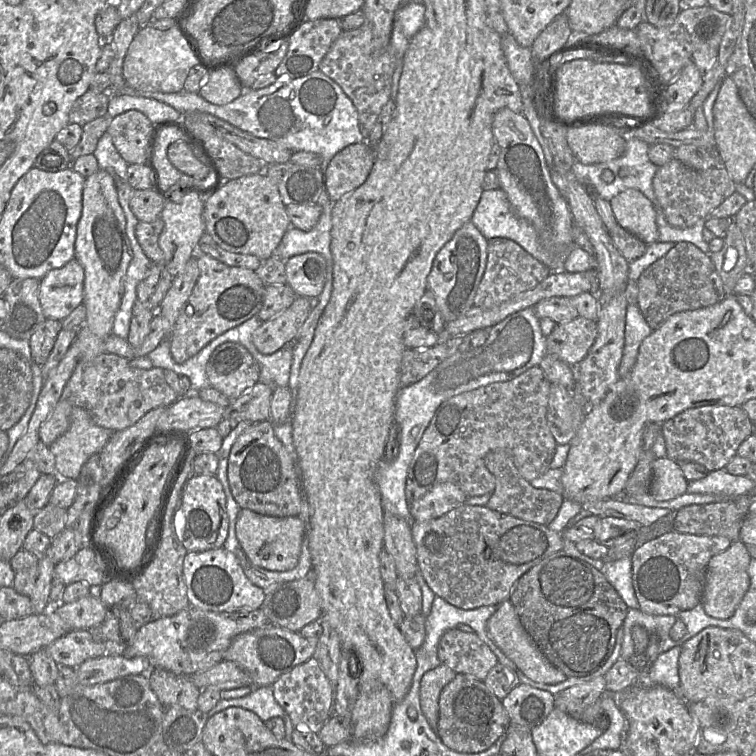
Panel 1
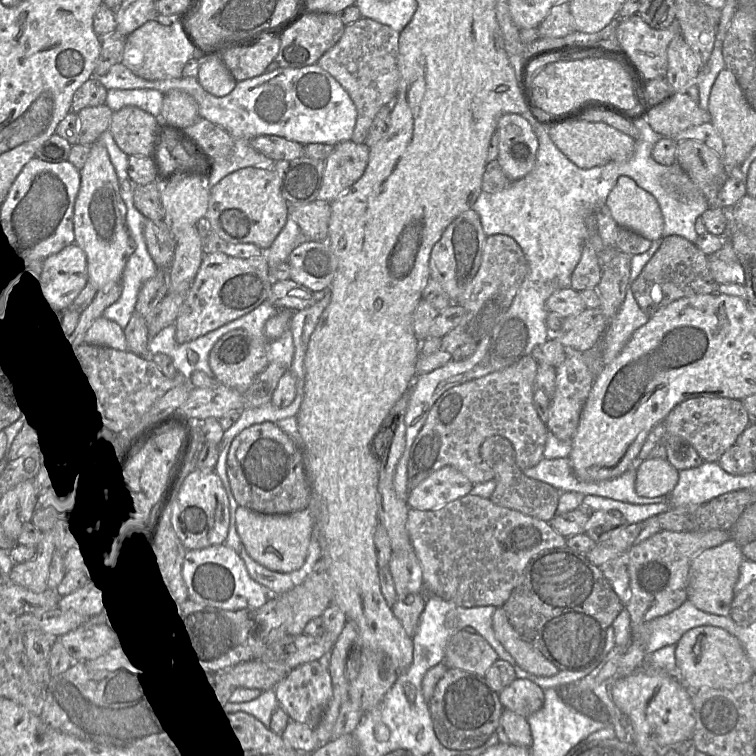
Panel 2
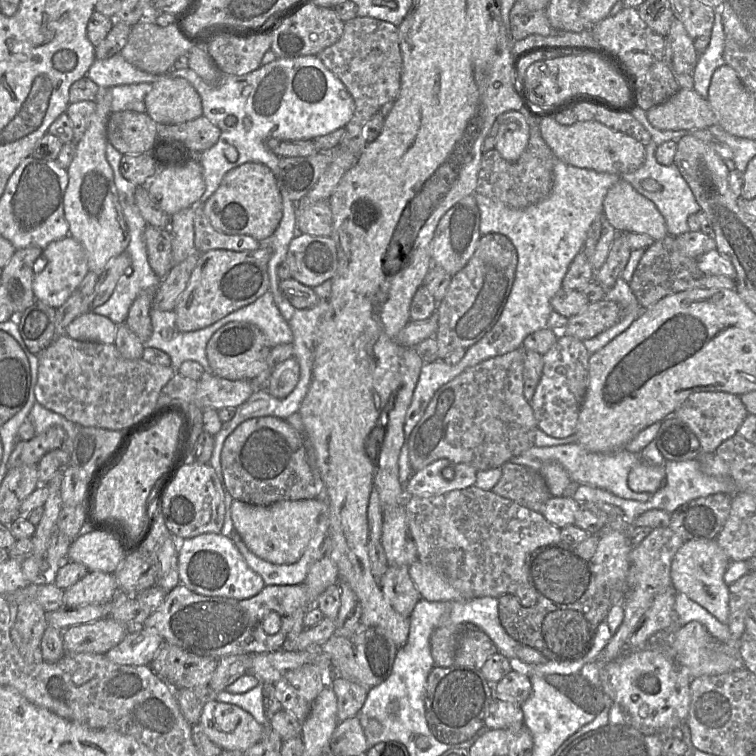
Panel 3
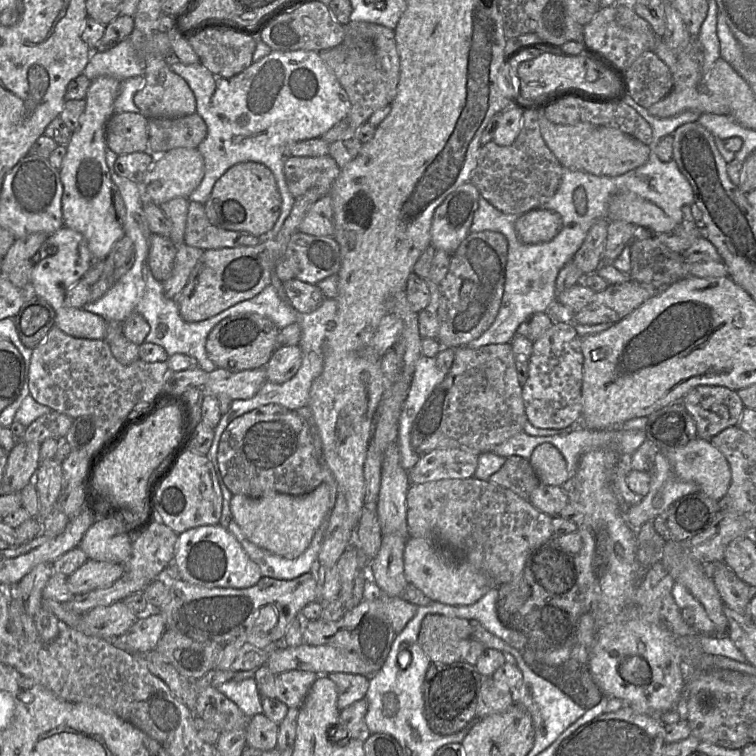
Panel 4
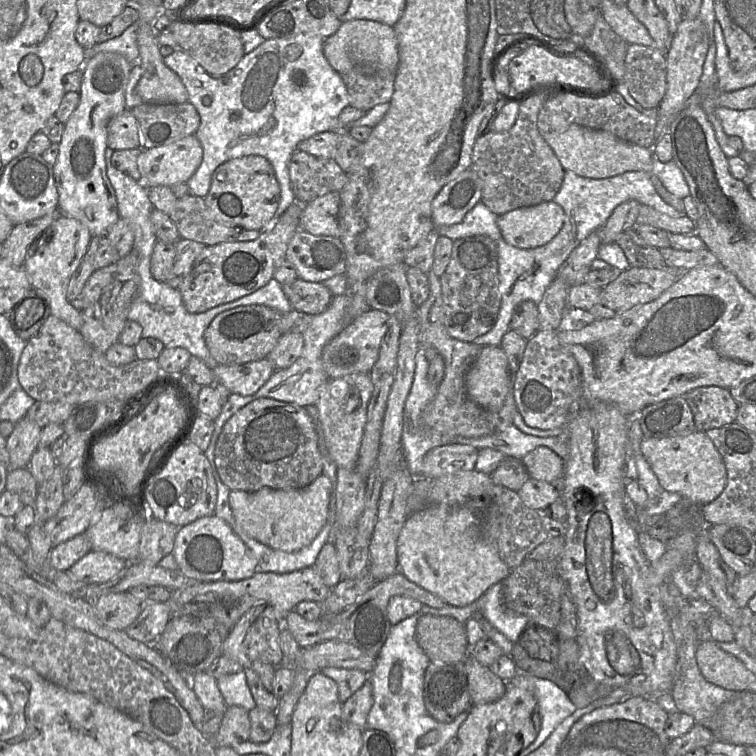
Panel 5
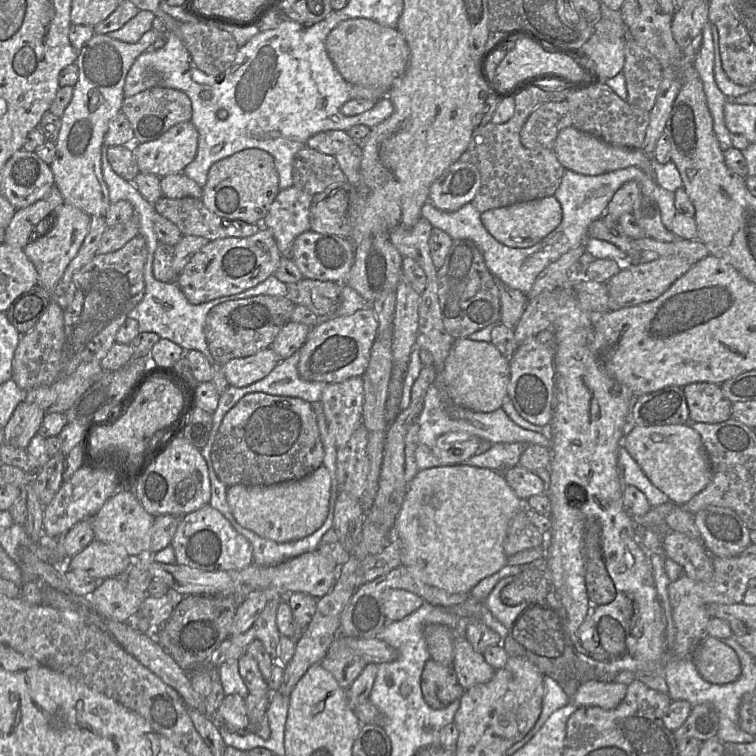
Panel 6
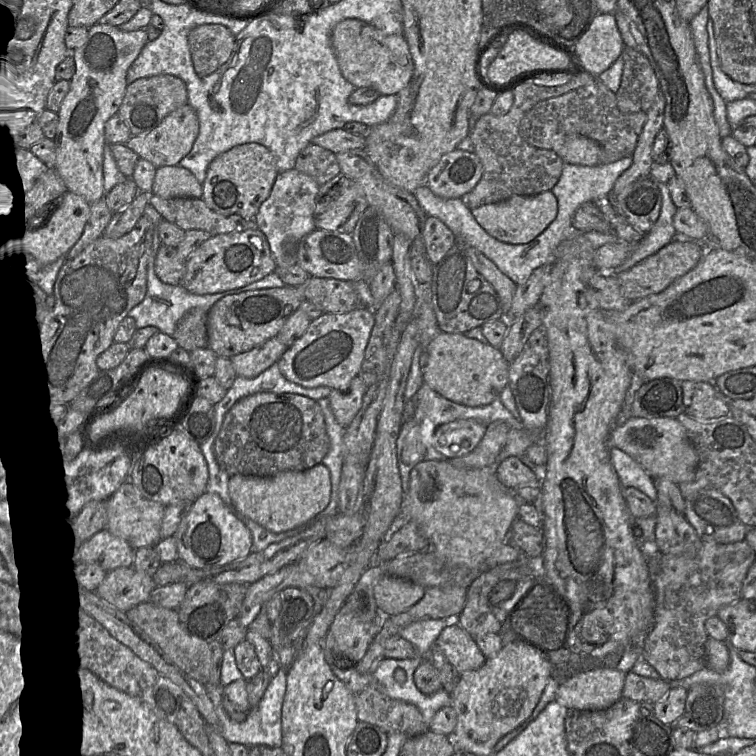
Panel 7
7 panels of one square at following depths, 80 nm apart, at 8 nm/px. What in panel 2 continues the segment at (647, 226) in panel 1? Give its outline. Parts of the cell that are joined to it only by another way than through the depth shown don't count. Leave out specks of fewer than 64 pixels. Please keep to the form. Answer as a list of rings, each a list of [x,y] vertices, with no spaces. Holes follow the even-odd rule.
[[[621,176],[605,205],[620,228],[656,241],[663,238],[664,219],[655,198],[632,179]]]

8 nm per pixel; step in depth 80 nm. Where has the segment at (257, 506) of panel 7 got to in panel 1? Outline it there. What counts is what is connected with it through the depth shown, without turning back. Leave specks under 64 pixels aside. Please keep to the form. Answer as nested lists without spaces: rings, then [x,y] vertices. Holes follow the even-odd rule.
[[[242,508],[236,522],[237,539],[248,559],[269,571],[284,572],[297,566],[304,533],[305,524],[298,516],[267,516]]]

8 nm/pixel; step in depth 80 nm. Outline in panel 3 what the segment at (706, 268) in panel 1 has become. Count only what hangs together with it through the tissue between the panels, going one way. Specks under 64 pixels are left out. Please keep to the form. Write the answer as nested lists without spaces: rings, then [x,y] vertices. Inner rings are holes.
[[[666,235],[645,249],[630,281],[630,287],[639,305],[645,310],[668,295],[693,288],[702,288],[704,275],[696,259],[680,251],[675,237]]]

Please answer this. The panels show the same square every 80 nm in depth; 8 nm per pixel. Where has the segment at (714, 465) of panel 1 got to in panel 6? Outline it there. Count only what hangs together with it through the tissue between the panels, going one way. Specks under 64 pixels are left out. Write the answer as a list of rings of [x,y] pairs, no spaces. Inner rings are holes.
[[[697,382],[686,385],[683,390],[689,409],[690,422],[716,424],[732,417],[732,402],[724,395],[720,385]]]

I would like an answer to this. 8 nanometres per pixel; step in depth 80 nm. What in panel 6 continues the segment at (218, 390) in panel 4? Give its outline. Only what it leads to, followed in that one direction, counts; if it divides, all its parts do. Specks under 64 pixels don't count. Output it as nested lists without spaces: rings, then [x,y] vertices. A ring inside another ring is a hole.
[[[272,347],[254,355],[235,358],[222,364],[222,370],[230,386],[246,387],[265,378],[280,362]]]

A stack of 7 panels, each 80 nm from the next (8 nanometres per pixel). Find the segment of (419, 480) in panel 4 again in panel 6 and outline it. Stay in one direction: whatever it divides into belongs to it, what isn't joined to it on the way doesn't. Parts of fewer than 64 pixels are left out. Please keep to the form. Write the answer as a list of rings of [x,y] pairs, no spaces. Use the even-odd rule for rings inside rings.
[[[449,432],[438,437],[435,454],[441,459],[441,466],[466,464],[476,454],[482,440],[465,432]]]

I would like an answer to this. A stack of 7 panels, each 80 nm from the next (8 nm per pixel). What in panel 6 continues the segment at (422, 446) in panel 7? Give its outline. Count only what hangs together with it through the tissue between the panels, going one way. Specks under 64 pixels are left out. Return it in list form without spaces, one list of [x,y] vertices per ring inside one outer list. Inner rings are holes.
[[[431,385],[424,397],[423,407],[416,421],[418,425],[417,445],[426,445],[426,449],[419,449],[413,442],[405,442],[405,471],[406,483],[411,483],[415,475],[419,472],[418,464],[421,468],[437,467],[442,465],[441,459],[435,454],[435,445],[438,437],[449,432],[465,432],[480,438],[482,441],[490,442],[492,445],[498,443],[526,443],[528,445],[540,445],[550,450],[551,438],[543,433],[526,430],[515,424],[503,408],[493,412],[475,412],[456,404],[450,404],[439,392],[437,385]],[[417,453],[417,458],[415,458]],[[418,459],[418,460],[417,460]],[[418,462],[418,463],[416,463]]]

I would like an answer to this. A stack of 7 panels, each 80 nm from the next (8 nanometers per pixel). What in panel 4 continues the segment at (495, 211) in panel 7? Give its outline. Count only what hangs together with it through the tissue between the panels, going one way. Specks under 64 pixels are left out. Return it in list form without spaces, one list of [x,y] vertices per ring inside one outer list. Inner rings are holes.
[[[541,207],[519,215],[515,222],[517,238],[525,244],[551,241],[562,229],[561,216]]]

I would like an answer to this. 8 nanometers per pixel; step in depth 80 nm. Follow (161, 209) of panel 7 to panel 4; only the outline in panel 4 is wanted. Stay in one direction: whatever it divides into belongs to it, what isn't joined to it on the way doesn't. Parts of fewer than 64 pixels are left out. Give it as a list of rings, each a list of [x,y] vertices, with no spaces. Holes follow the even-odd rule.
[[[189,200],[184,243],[202,250],[254,246],[261,238],[247,232],[225,230],[213,225],[203,203]]]

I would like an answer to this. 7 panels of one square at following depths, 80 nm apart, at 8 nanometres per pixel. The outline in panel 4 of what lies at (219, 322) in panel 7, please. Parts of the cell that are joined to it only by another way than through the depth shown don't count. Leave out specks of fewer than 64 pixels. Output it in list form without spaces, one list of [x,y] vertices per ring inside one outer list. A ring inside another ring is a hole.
[[[241,313],[221,320],[208,334],[206,352],[217,368],[230,372],[240,372],[266,367],[280,329],[267,317],[256,313]]]

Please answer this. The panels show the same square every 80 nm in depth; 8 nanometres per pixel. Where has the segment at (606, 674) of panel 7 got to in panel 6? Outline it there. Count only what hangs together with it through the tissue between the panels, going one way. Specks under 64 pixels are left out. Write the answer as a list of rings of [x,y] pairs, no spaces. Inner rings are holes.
[[[591,680],[580,685],[570,703],[577,707],[600,707],[608,710],[617,707],[626,692],[627,686],[623,683]]]

